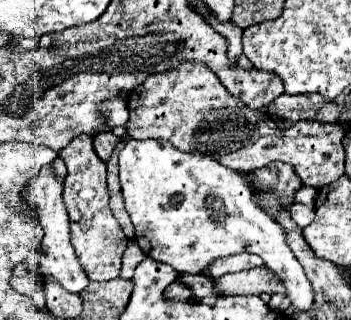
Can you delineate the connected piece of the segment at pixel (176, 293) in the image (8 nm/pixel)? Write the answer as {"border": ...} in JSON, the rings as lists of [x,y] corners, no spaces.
{"border":[[[181,281],[171,283],[171,285],[167,287],[167,291],[165,291],[165,297],[167,297],[167,299],[173,299],[173,301],[189,301],[191,295],[193,295],[191,287],[187,287],[187,285],[181,283]]]}

